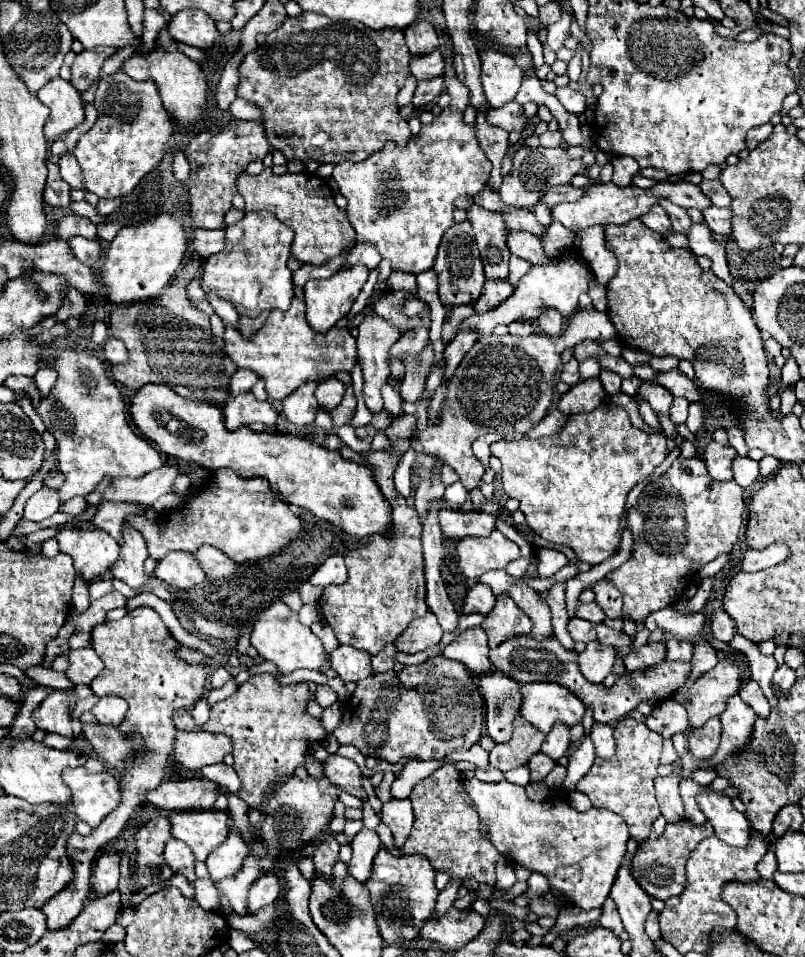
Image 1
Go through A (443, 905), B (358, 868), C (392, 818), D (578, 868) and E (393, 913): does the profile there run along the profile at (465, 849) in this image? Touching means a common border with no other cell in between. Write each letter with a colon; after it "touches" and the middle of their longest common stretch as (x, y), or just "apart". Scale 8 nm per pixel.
A: touches (456, 876)
B: touches (377, 835)
C: touches (410, 830)
D: touches (470, 801)
E: touches (425, 856)

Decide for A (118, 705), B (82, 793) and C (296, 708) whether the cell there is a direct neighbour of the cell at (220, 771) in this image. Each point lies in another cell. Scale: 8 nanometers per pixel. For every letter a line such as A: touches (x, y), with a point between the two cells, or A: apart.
A: apart
B: apart
C: touches (238, 777)

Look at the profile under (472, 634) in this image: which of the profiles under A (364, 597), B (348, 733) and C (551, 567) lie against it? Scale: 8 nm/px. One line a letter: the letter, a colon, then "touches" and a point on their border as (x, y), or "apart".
A: apart
B: touches (459, 662)
C: apart

